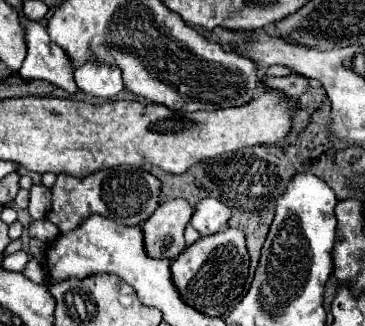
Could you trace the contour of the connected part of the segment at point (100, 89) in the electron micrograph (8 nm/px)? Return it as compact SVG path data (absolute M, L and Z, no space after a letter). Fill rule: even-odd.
M88 62L78 66L74 70L74 80L82 92L100 98L112 98L124 88L120 68L100 62Z

